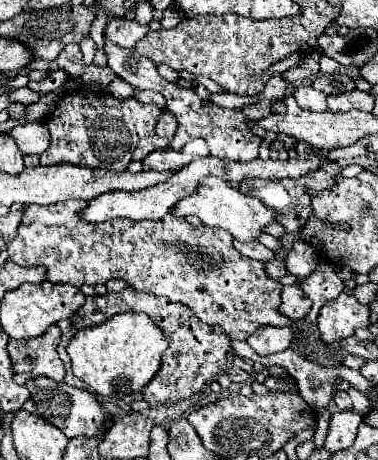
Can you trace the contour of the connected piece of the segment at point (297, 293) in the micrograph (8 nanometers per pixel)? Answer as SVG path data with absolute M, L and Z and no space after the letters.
M297 284L285 286L281 298L283 298L283 302L279 306L279 312L293 322L303 320L307 316L307 312L311 310L311 300L303 294L303 290Z

